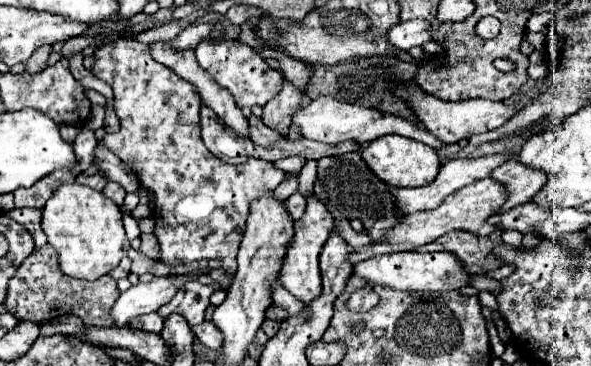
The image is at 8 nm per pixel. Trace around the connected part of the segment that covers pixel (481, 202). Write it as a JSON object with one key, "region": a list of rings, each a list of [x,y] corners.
{"region":[[[486,177],[482,181],[474,181],[474,183],[466,185],[466,189],[458,189],[458,193],[452,193],[450,197],[446,197],[446,201],[442,201],[440,207],[406,215],[398,225],[394,225],[394,229],[390,229],[390,233],[386,233],[382,243],[372,243],[370,247],[352,251],[350,253],[350,263],[358,265],[358,261],[364,261],[364,259],[370,259],[370,257],[382,255],[382,253],[416,251],[418,247],[422,247],[426,243],[432,243],[438,237],[442,237],[450,231],[456,231],[456,229],[458,231],[468,231],[468,233],[474,233],[474,235],[490,235],[494,231],[494,225],[490,225],[486,221],[488,221],[490,215],[500,211],[506,197],[508,197],[506,189],[498,181],[494,181],[490,177]]]}

